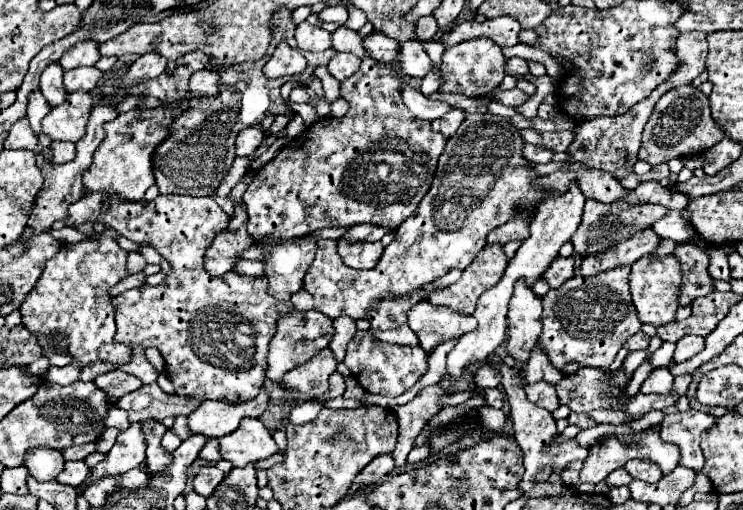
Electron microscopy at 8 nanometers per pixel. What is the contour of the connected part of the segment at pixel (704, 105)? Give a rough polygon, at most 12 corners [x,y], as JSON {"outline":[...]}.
{"outline":[[692,85],[660,97],[642,131],[650,165],[704,153],[722,139]]}

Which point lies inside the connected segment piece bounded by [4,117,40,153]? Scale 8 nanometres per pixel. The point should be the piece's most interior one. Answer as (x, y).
(21, 136)

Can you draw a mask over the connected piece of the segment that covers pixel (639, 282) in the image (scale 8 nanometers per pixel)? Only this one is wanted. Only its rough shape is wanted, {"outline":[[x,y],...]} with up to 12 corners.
{"outline":[[674,253],[632,265],[630,293],[642,323],[676,319],[684,273]]}

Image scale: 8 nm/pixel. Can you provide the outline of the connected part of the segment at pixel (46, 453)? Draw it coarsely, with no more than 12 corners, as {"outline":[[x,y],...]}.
{"outline":[[34,447],[24,467],[38,481],[52,481],[64,467],[60,451]]}

